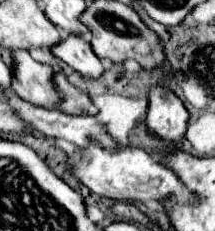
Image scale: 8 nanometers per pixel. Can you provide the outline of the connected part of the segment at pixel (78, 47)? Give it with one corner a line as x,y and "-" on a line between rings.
67,35
63,39
63,43
55,45
51,51
55,57
65,61
69,67
73,67
83,77
97,79
103,73
103,65
99,61
99,57
93,53
91,45
77,35

